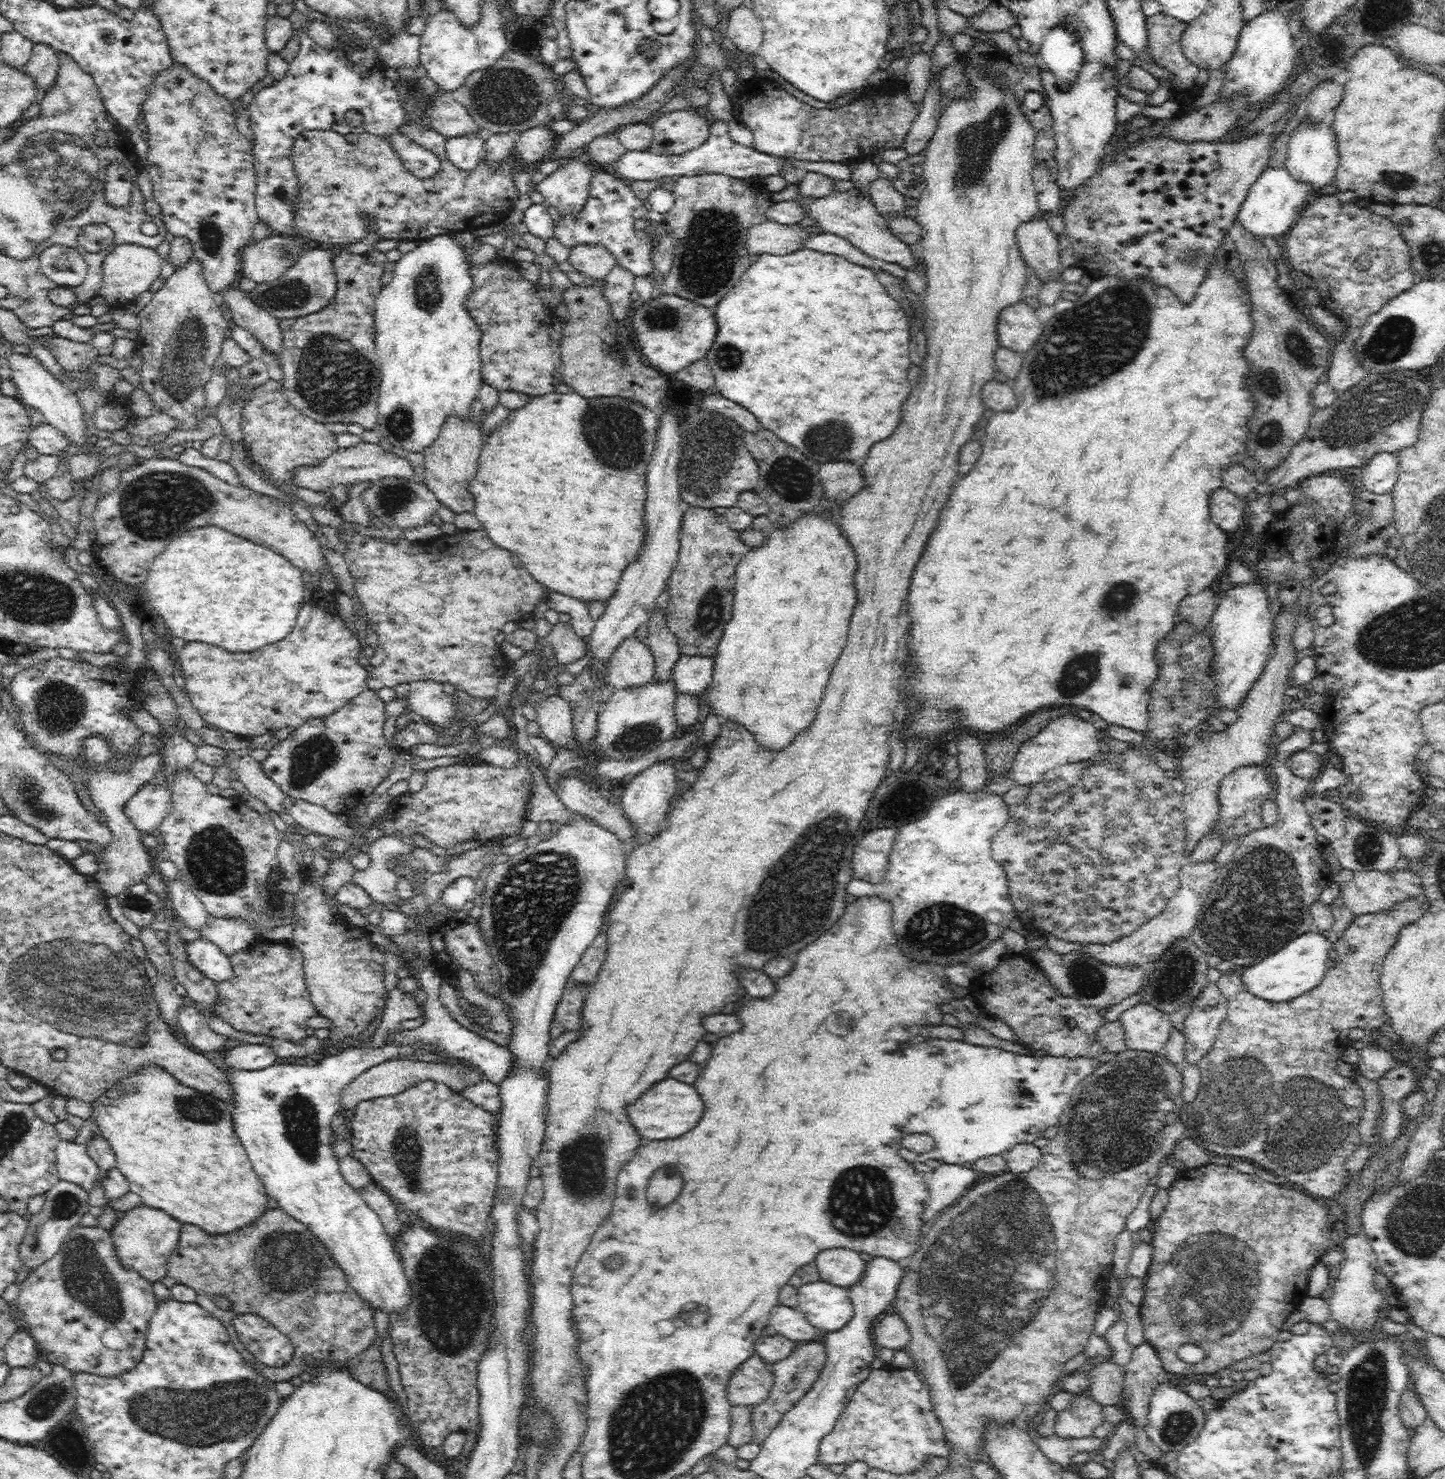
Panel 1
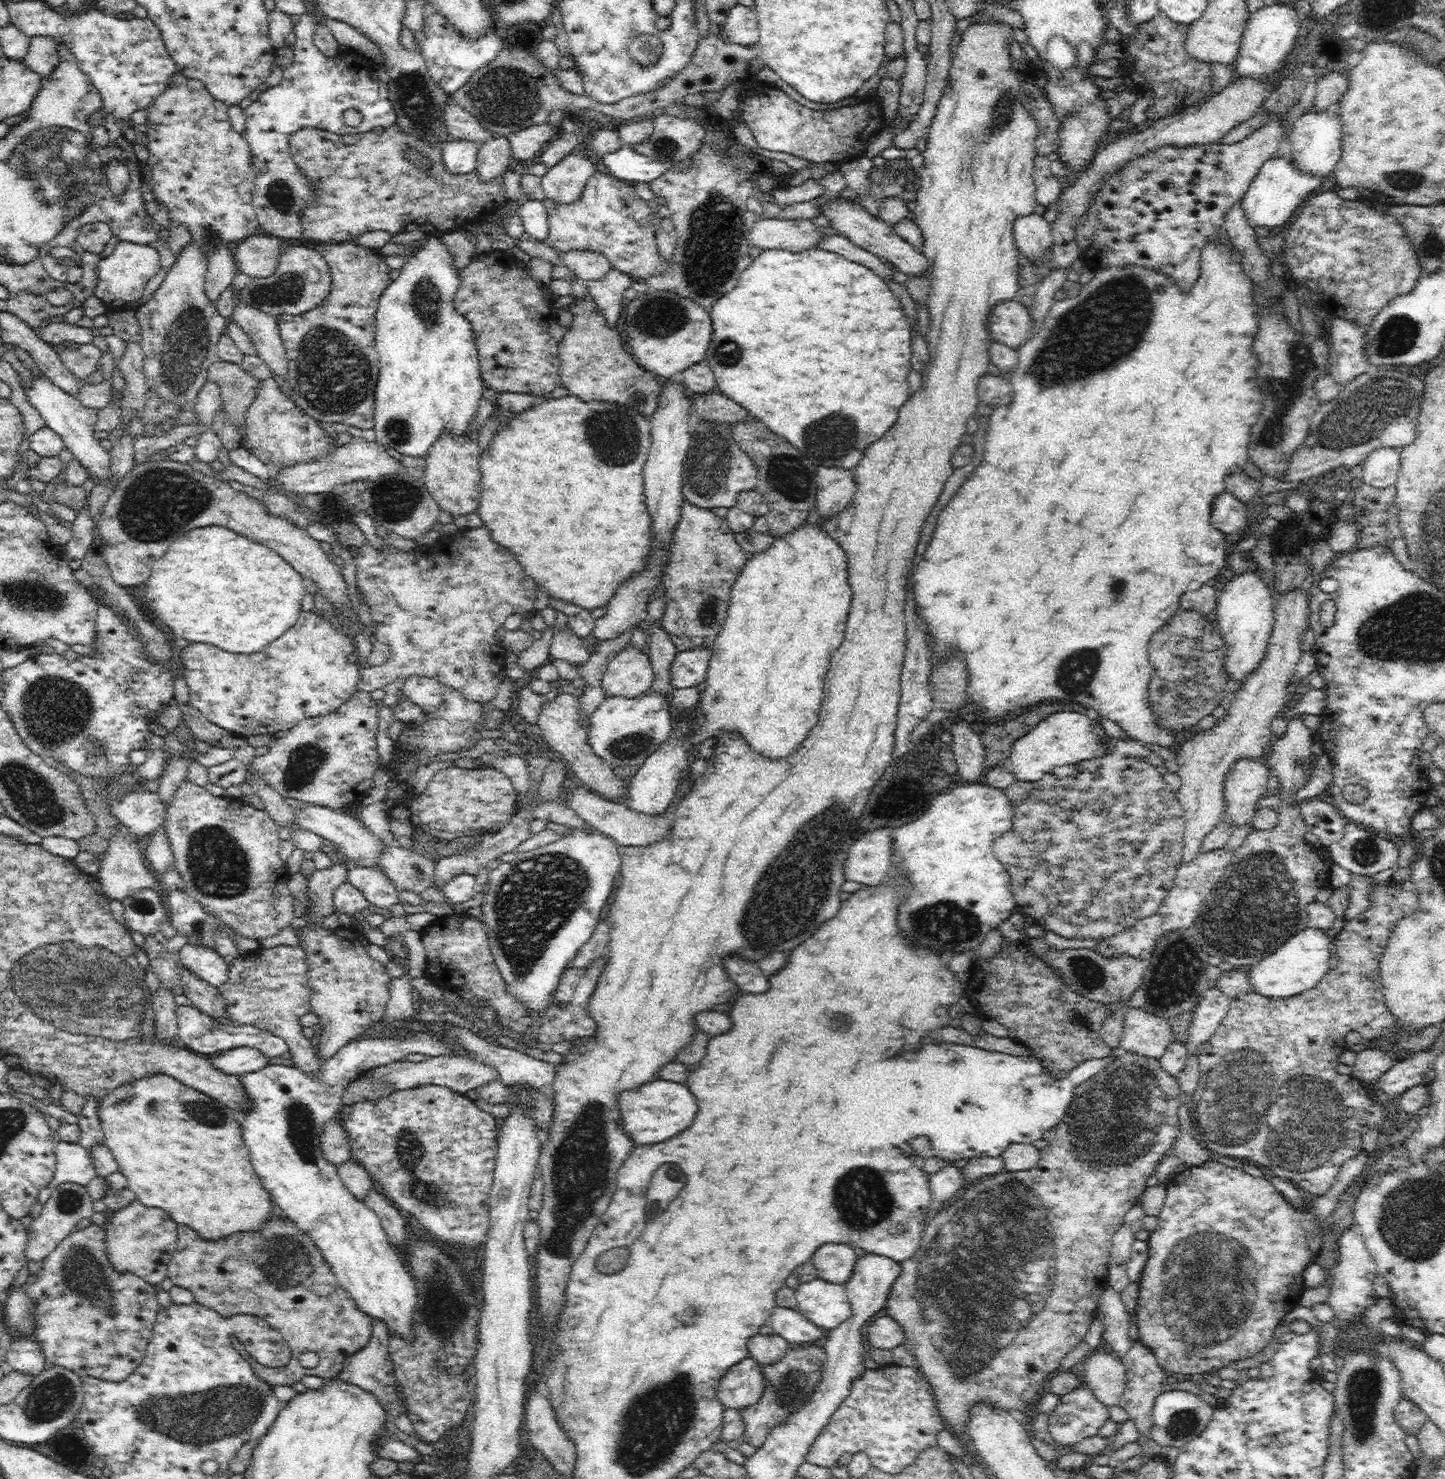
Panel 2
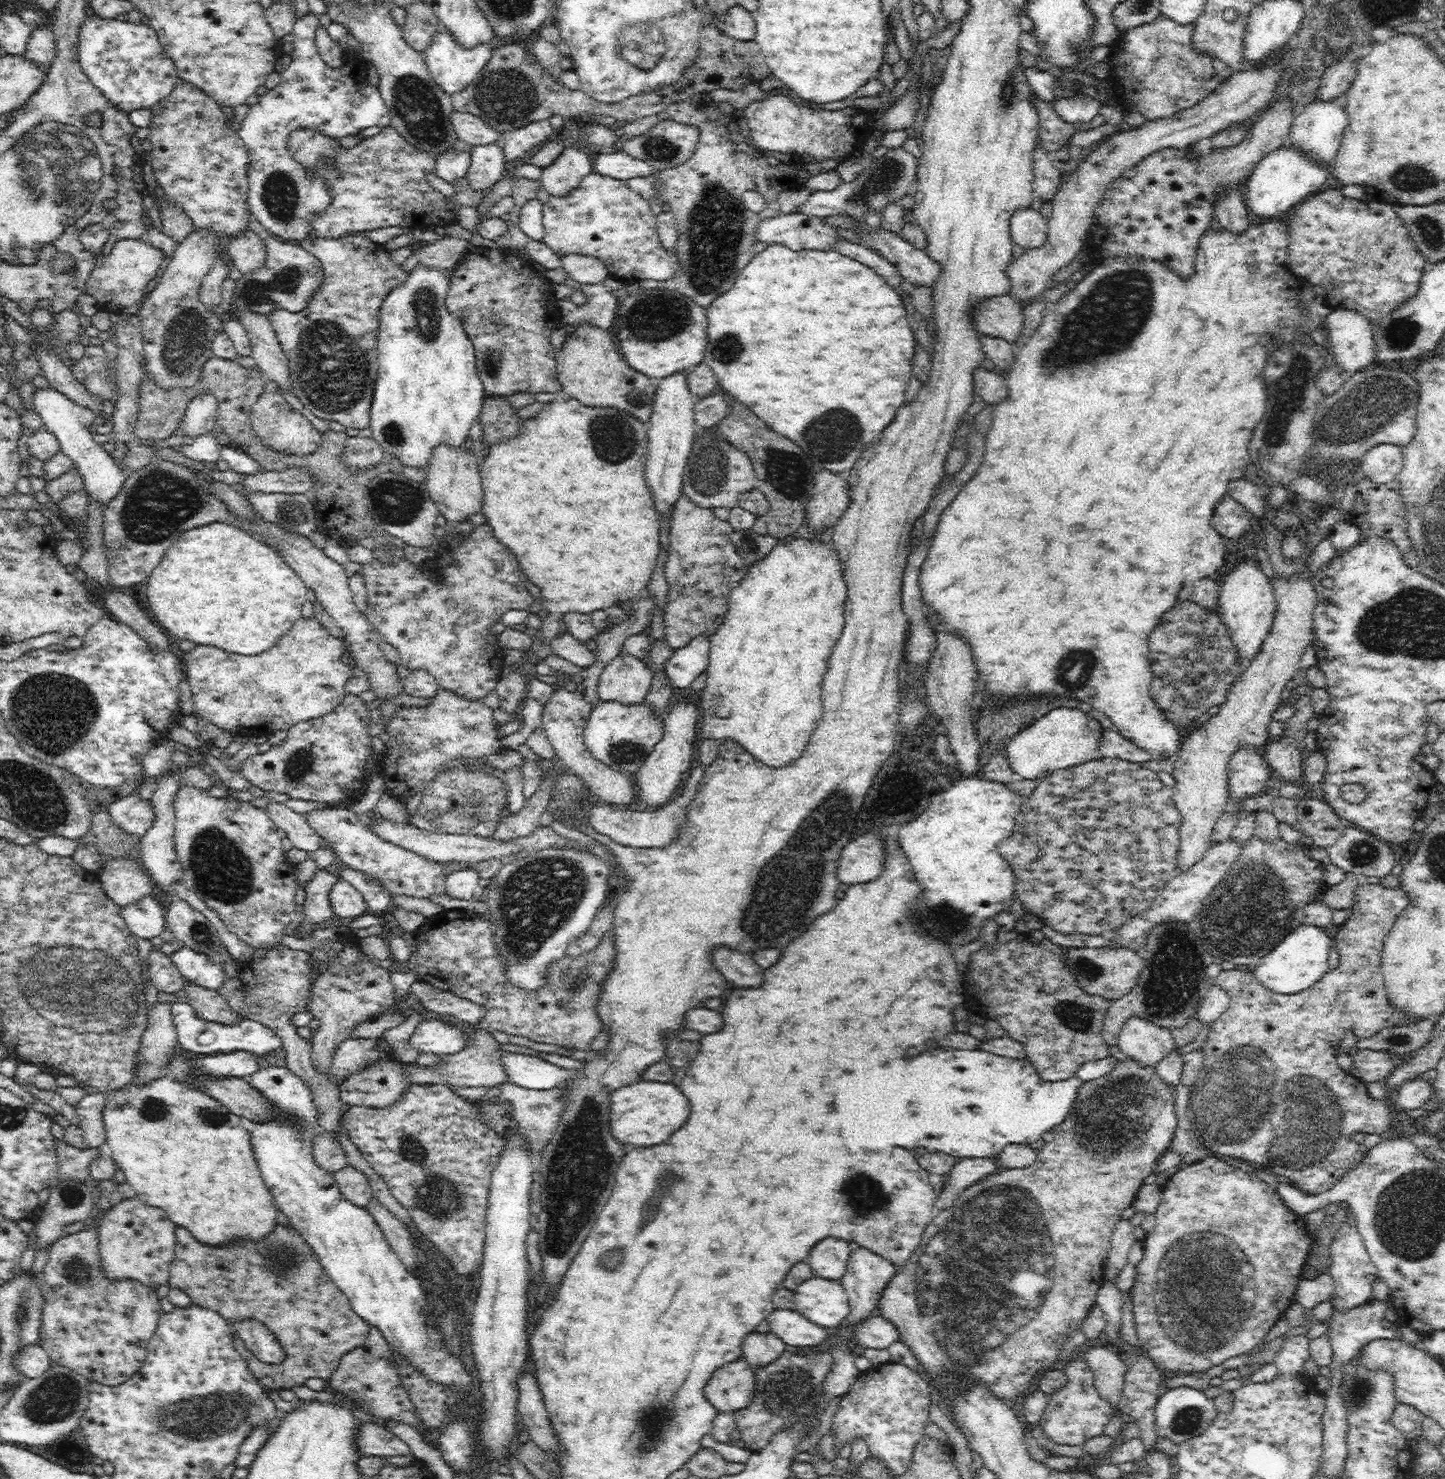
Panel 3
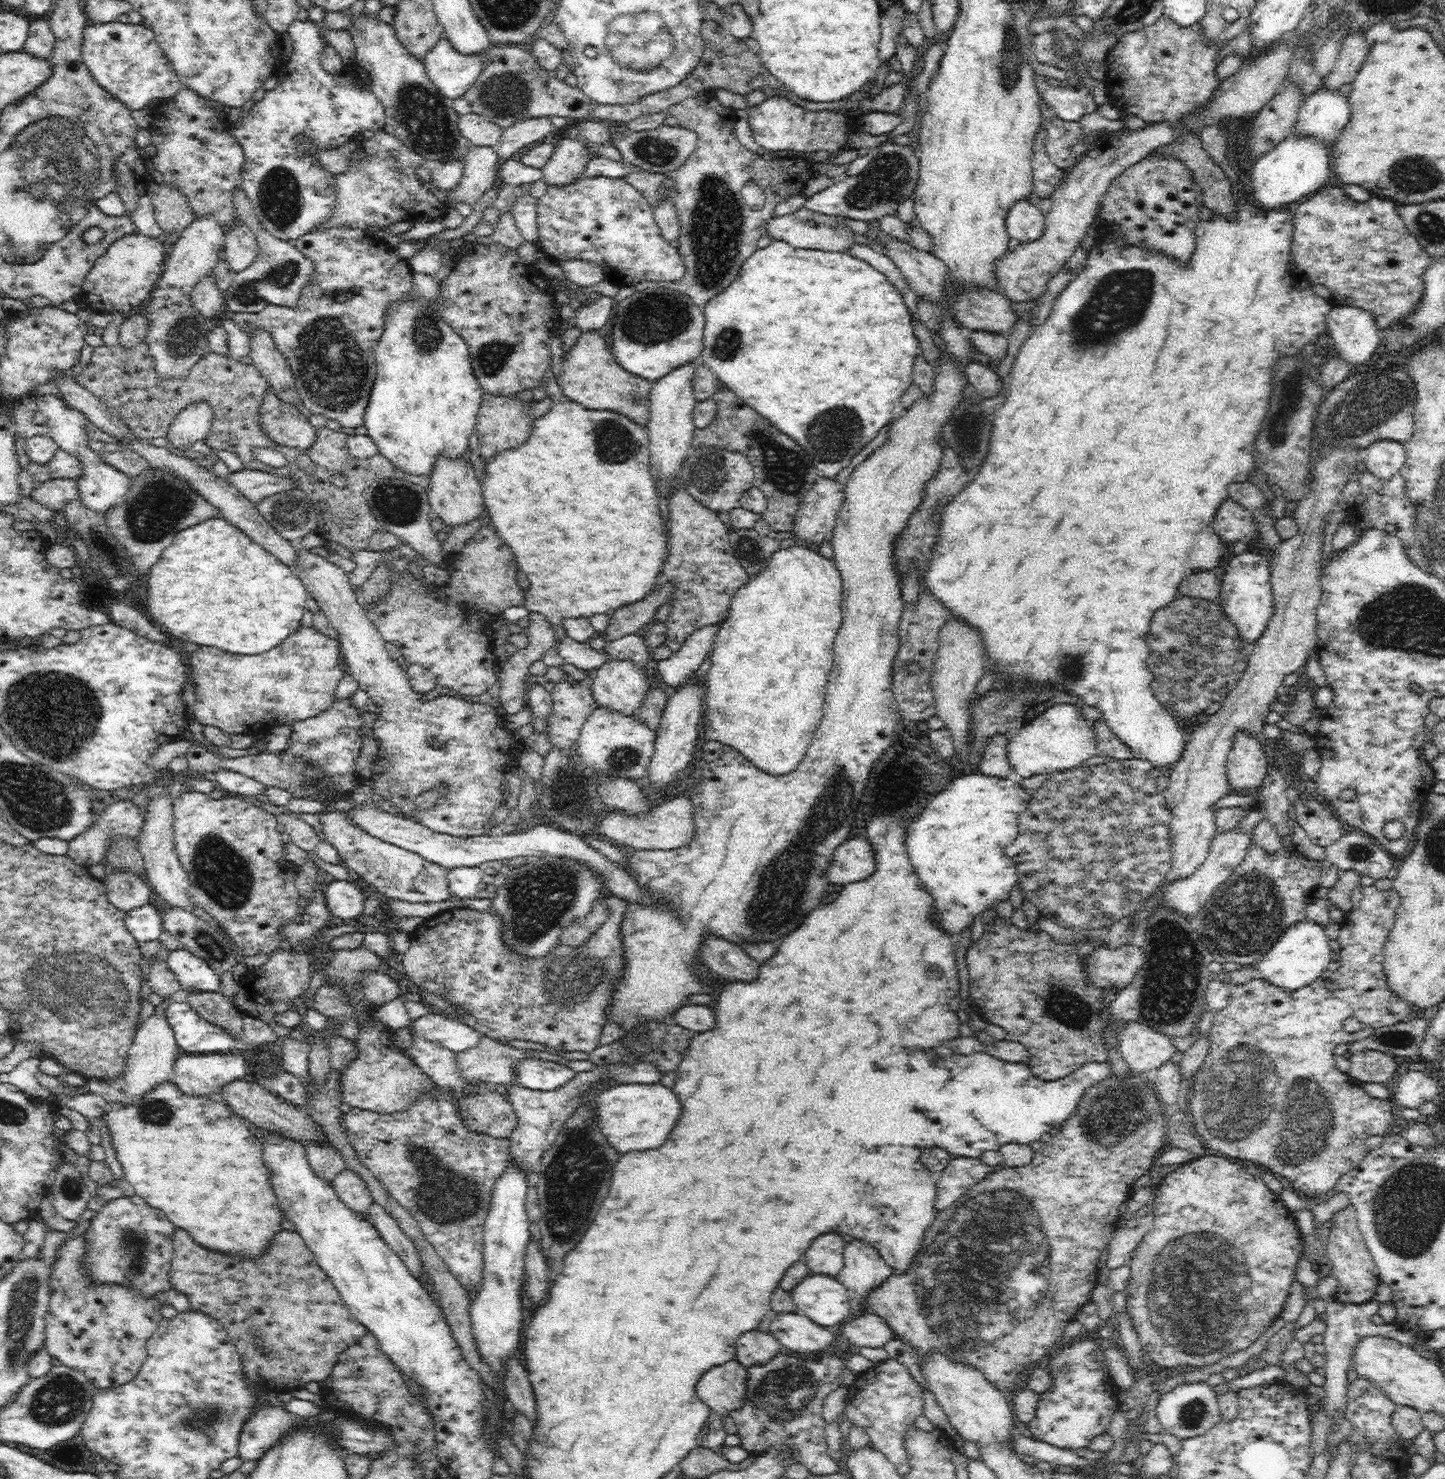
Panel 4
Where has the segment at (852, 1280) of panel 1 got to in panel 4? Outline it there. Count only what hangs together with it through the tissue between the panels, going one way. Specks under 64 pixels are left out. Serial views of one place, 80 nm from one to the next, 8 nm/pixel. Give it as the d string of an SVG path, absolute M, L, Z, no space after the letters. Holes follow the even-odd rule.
M837 1233L818 1236L806 1252L810 1274L836 1276L843 1268L843 1252L847 1239Z

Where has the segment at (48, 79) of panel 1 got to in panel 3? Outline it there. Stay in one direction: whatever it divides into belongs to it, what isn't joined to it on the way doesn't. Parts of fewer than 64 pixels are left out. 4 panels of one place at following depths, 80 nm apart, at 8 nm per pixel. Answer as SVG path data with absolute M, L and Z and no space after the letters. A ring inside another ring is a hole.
M36 26L28 40L24 57L34 64L40 65L48 72L56 56L56 43L54 33L45 26Z

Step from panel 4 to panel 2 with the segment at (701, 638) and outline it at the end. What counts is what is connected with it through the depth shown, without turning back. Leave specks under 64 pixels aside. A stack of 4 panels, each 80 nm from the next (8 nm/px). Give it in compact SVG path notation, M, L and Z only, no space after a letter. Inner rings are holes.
M704 647L678 652L670 666L673 688L698 687L702 689L706 683L706 674L711 657L711 650Z

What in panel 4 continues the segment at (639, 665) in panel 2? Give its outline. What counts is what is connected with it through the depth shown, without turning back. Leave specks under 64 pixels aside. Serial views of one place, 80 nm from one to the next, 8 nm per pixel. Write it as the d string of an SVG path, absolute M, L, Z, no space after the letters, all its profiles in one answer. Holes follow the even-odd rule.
M612 660L593 670L590 686L598 706L632 715L649 693L646 673L630 660Z

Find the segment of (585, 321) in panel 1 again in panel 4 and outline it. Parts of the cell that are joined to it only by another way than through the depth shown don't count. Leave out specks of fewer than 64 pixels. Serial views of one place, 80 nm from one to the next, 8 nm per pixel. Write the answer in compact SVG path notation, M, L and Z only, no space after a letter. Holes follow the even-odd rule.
M598 331L582 333L560 363L561 392L570 401L576 401L588 410L613 410L624 414L642 428L650 421L650 389L653 383L618 364L611 344Z

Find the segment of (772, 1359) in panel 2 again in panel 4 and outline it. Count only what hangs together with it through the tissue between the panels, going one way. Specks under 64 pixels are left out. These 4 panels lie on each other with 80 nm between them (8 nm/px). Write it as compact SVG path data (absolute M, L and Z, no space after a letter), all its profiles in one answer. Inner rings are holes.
M750 1330L736 1340L735 1359L746 1368L761 1365L780 1353L780 1347L780 1342L771 1332Z

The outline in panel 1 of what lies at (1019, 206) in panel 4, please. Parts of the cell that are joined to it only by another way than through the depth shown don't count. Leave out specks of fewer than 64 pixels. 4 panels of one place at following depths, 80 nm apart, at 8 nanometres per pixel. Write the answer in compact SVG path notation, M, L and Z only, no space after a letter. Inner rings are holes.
M1046 220L1022 222L1016 240L1023 261L1034 268L1042 283L1061 279L1065 268L1060 262L1058 237Z

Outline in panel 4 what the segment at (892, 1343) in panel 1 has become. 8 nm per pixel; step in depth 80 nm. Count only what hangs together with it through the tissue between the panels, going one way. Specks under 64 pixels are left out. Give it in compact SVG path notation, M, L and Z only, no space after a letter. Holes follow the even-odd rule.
M877 1314L857 1315L843 1323L843 1338L859 1347L882 1348L895 1338L892 1327Z

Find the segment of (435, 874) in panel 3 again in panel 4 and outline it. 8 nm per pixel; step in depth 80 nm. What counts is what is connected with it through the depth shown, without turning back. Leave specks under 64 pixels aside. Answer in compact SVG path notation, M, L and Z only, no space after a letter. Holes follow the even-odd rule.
M326 811L320 815L322 832L338 852L341 862L352 868L364 880L366 887L375 890L386 900L398 899L412 903L443 902L453 898L447 881L449 869L440 863L422 858L415 852L376 838L352 821L346 811Z

